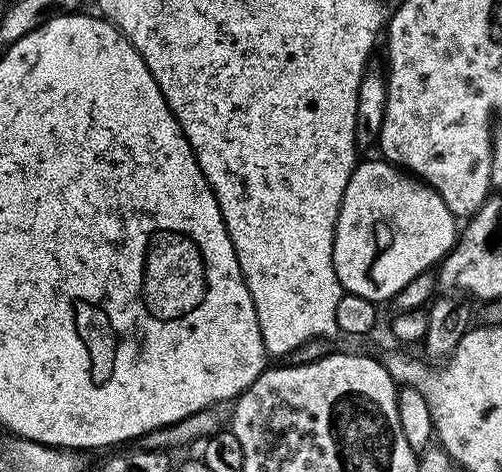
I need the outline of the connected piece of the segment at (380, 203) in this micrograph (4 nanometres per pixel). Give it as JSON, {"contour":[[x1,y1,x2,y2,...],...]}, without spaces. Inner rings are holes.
{"contour":[[372,159,370,161,361,160,353,171,353,175,349,177,348,187,341,199,340,211,337,215,337,223,334,228,333,239,333,267,336,271,337,279,340,286,347,293,361,295,375,303,383,303,390,301,398,291,408,285,416,276,425,274,430,268,437,266,441,260,450,252,457,244,458,226,457,220,437,192,428,185,418,182,413,176,399,169,397,166,390,164,384,159]]}

